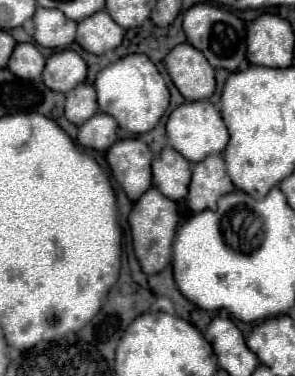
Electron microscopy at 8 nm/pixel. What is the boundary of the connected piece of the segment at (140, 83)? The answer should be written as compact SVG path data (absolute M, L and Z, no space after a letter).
M126 55L104 67L94 81L98 93L98 109L112 115L119 127L130 133L146 133L156 127L170 103L170 91L156 65L146 55Z

